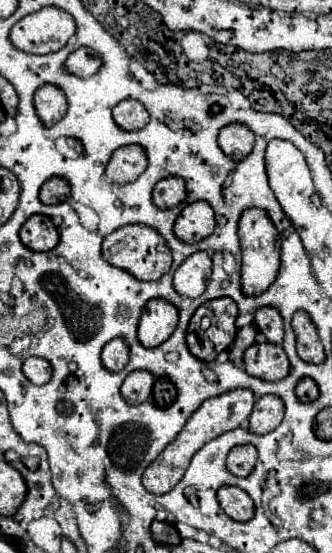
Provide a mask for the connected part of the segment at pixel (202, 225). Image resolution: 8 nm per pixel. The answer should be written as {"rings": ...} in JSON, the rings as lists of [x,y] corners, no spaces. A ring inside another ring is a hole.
{"rings":[[[205,201],[187,205],[175,221],[173,233],[183,243],[199,243],[215,229],[215,213]]]}

